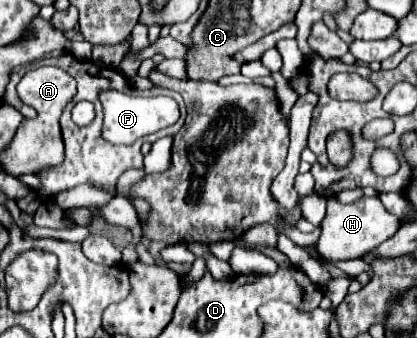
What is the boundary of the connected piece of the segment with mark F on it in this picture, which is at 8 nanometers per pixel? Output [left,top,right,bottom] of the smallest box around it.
[101,90,179,144]

